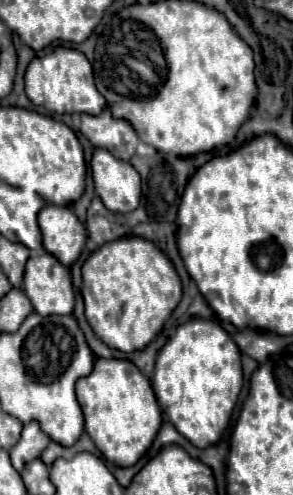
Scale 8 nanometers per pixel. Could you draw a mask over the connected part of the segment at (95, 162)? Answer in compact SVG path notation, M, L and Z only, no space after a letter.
M95 149L91 157L91 175L95 191L111 211L127 213L139 205L141 179L125 161L113 157L107 149Z

